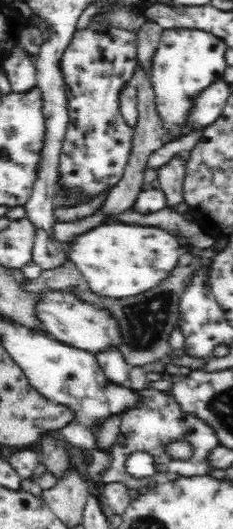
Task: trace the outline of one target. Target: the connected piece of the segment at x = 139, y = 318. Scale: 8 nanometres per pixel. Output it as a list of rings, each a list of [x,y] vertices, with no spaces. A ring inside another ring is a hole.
[[[182,254],[183,256],[180,256],[173,274],[169,278],[165,278],[161,286],[157,286],[157,288],[153,288],[153,290],[149,290],[145,294],[139,294],[139,296],[115,298],[113,300],[113,298],[106,298],[105,296],[95,294],[88,287],[73,288],[73,290],[68,291],[69,294],[74,295],[81,301],[107,308],[110,314],[117,317],[118,322],[121,324],[121,329],[124,331],[124,342],[119,351],[131,367],[163,359],[171,356],[171,352],[173,352],[168,339],[177,326],[178,306],[182,294],[181,290],[183,290],[183,282],[186,283],[187,280],[185,278],[189,274],[193,274],[201,266],[197,258],[191,257],[193,262],[189,262],[189,260],[185,260],[185,258],[189,258],[188,254]],[[183,260],[187,264],[183,264]]]

